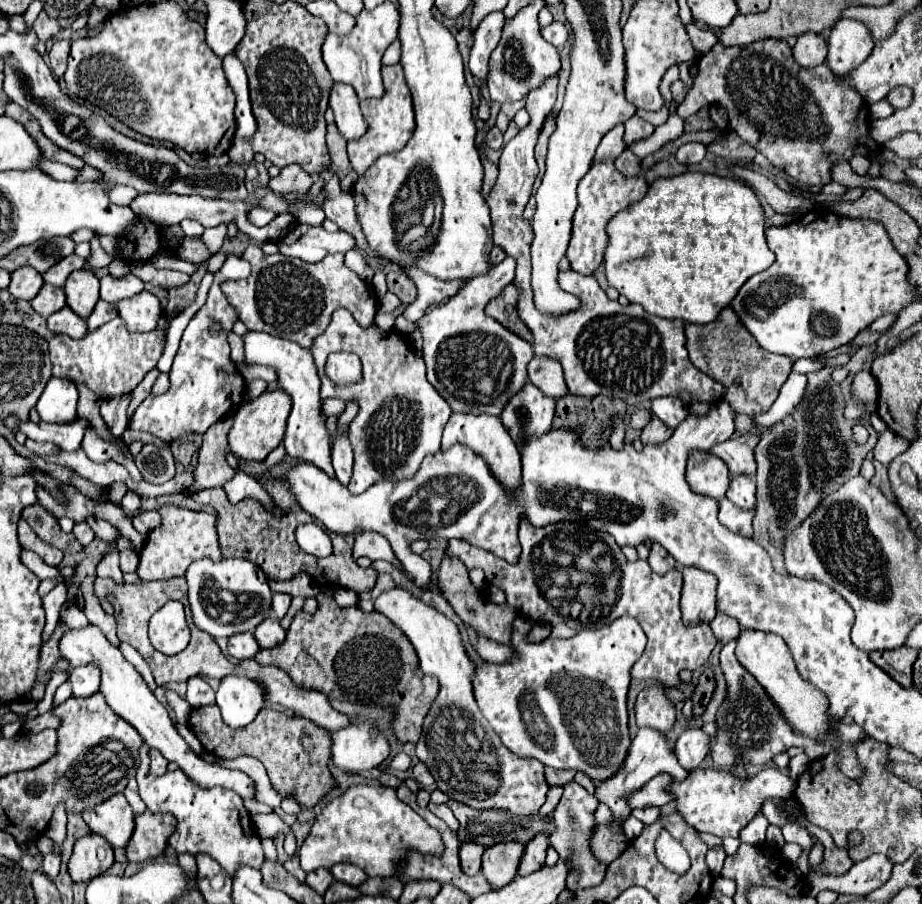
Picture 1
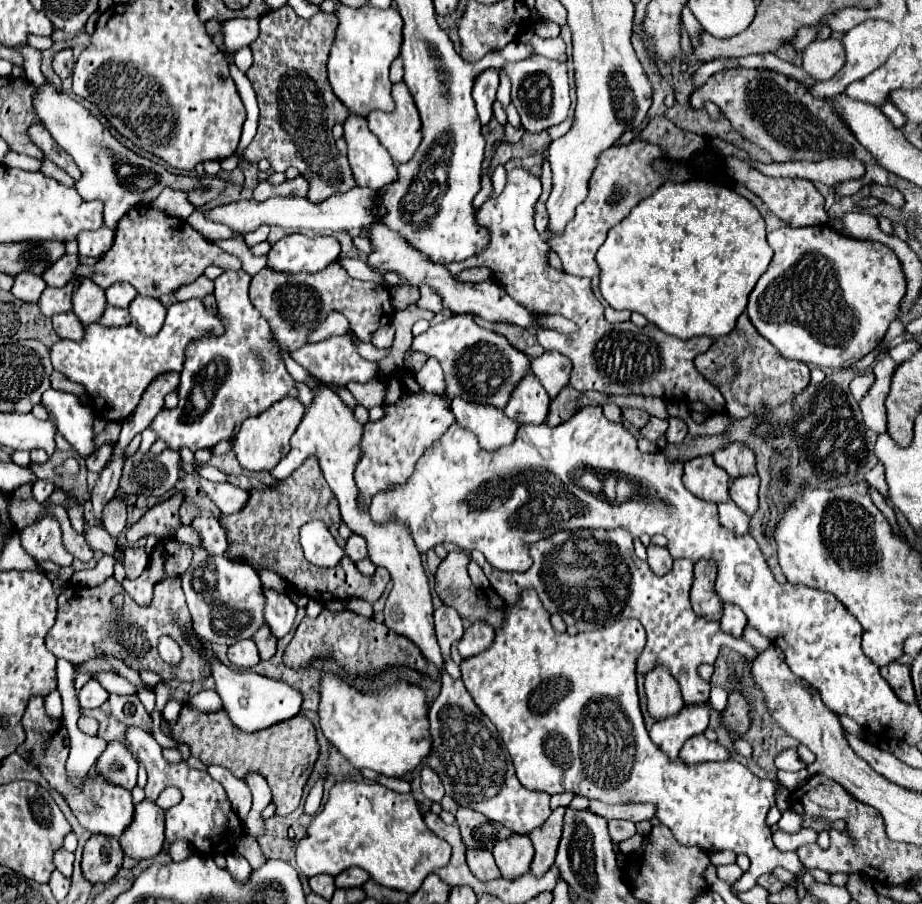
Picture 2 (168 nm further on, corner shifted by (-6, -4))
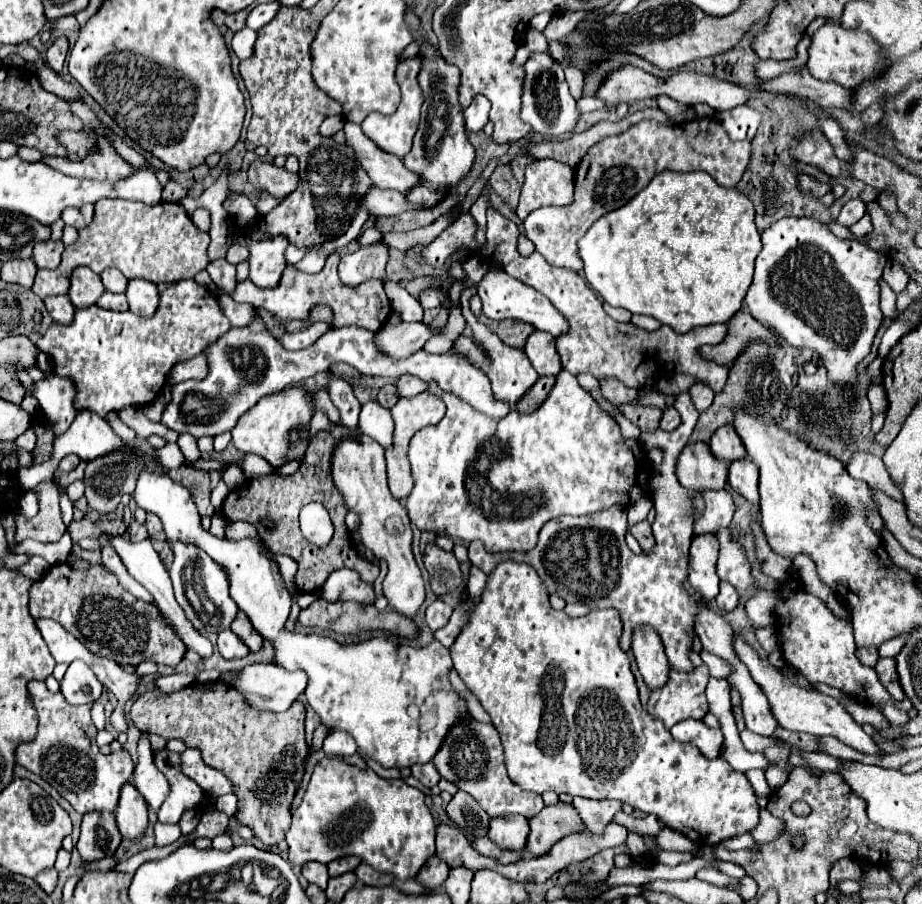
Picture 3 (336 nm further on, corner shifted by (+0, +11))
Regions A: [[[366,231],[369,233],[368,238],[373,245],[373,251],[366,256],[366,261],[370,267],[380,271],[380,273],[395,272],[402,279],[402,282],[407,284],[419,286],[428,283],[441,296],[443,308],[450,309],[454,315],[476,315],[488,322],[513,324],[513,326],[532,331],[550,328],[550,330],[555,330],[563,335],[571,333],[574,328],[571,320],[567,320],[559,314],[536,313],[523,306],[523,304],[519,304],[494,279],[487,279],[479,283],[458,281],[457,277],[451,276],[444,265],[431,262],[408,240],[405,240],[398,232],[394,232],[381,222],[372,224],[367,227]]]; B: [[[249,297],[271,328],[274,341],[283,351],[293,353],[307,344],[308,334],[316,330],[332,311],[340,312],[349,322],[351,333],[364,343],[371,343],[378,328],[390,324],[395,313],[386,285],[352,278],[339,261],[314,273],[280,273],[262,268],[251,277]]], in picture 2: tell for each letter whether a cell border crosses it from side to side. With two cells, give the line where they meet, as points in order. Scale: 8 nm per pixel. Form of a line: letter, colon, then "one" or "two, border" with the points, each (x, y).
A: one
B: one

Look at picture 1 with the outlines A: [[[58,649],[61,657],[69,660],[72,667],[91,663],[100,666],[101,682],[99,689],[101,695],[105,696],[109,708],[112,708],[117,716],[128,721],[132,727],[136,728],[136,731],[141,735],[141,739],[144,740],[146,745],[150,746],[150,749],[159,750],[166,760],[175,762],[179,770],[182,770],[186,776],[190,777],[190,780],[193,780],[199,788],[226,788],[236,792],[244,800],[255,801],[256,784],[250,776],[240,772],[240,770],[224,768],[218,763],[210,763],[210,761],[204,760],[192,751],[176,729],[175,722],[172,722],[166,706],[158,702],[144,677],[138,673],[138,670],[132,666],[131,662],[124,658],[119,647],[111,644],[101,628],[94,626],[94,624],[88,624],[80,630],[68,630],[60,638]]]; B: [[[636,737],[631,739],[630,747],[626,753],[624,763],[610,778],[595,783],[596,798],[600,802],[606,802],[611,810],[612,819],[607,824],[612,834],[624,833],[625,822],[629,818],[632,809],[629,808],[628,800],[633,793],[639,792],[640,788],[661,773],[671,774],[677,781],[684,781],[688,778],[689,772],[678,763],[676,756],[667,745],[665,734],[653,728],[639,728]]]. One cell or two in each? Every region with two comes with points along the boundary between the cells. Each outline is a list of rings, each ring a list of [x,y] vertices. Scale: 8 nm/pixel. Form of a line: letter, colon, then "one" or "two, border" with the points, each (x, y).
A: one
B: one

